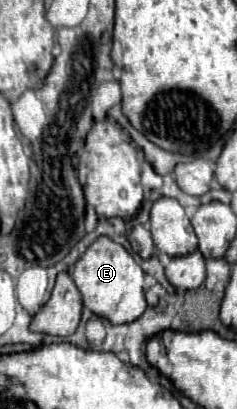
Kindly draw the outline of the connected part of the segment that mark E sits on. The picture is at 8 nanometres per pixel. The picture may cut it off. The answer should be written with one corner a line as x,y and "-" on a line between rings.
99,236
87,248
87,252
75,264
71,276
83,296
83,304
93,314
107,318
111,324
125,324
137,320
147,310
147,300
143,290
143,280
145,280
143,268
133,260
133,256
121,244
113,242
107,236

